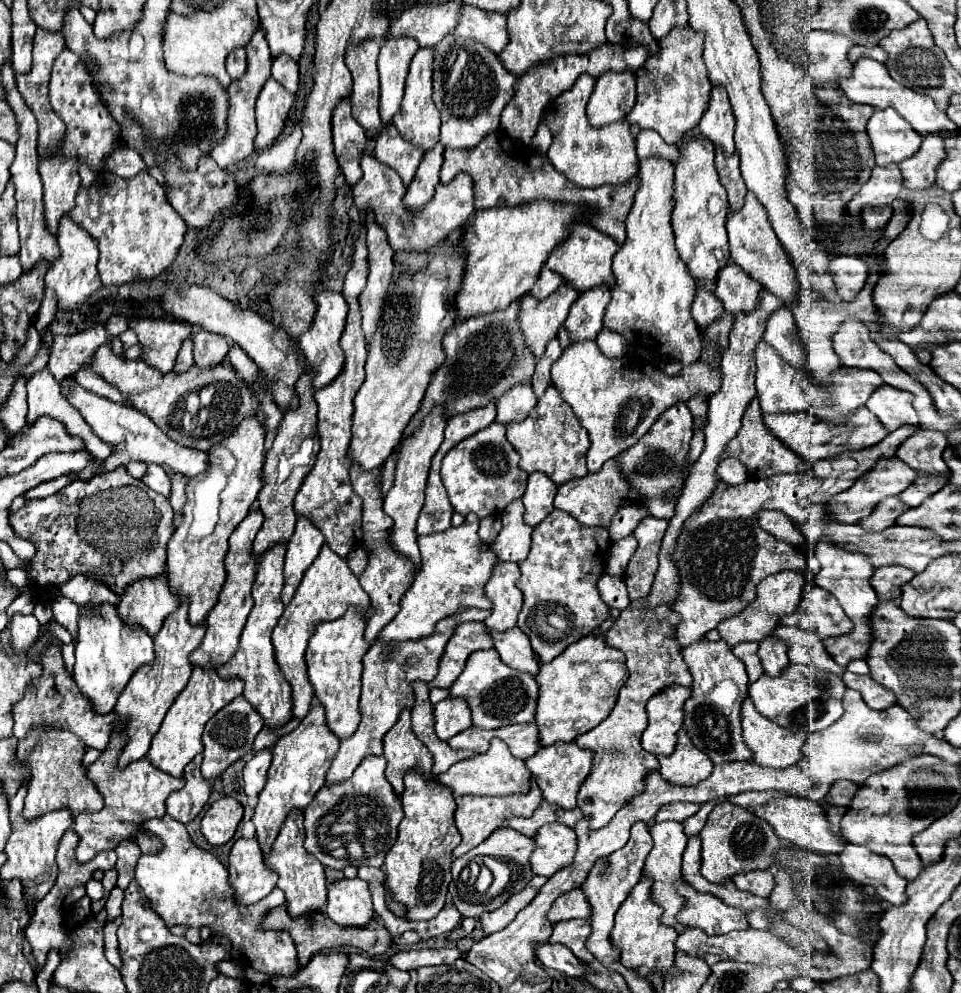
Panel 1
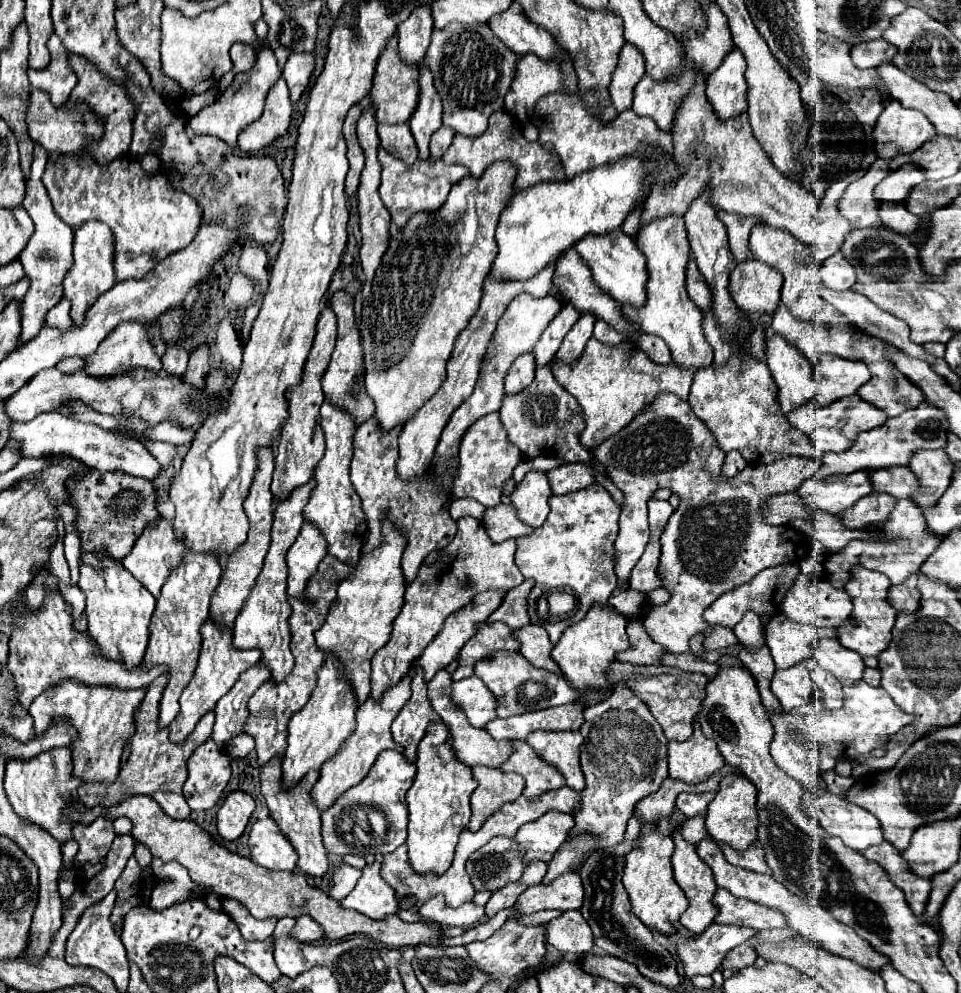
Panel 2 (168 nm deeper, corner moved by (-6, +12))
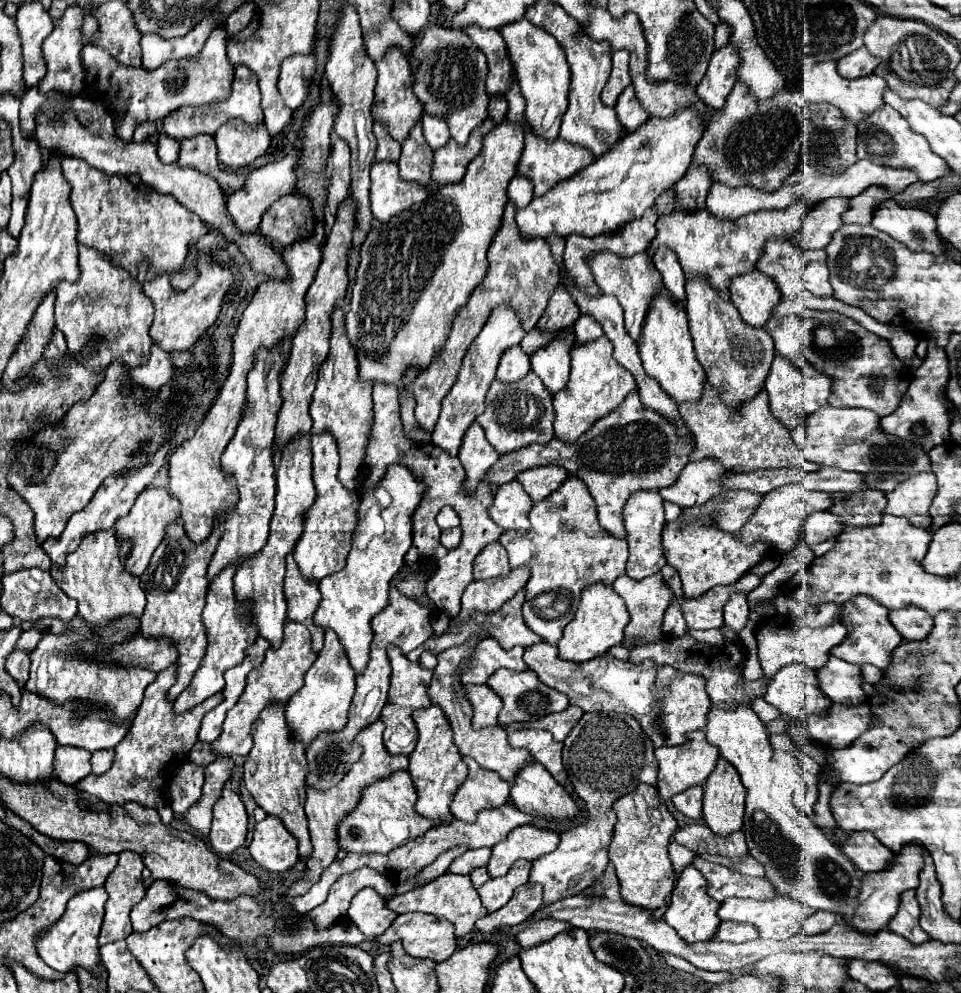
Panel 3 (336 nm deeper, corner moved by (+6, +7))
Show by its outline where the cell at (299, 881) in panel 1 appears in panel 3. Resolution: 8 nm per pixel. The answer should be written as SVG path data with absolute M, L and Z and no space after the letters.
M272 703L268 705L252 727L254 745L246 755L244 763L244 785L252 793L254 801L268 813L278 815L288 831L298 839L300 859L310 855L310 835L308 835L308 821L304 815L304 801L306 801L306 771L308 763L304 757L304 745L296 745L292 737L288 737L288 723L284 721L284 705Z

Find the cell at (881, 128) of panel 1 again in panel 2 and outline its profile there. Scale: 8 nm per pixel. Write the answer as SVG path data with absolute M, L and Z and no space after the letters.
M890 100L876 122L874 144L880 158L892 160L900 154L918 150L934 134L934 126L918 110L914 110L910 120L908 108L904 108L898 100Z

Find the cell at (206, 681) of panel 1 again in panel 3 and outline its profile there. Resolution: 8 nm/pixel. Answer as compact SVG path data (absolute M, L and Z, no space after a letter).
M224 569L224 573L218 573L216 581L210 583L206 607L202 613L206 633L208 633L208 651L206 651L206 657L204 657L200 669L196 671L192 683L178 695L176 705L174 705L176 713L184 713L184 711L196 707L198 703L202 703L204 699L208 699L210 695L222 691L226 669L242 663L246 657L246 647L252 645L256 639L256 629L248 629L248 625L244 625L244 621L240 621L240 617L236 617L236 595L234 595L234 585L232 585L234 573L236 573L236 569Z

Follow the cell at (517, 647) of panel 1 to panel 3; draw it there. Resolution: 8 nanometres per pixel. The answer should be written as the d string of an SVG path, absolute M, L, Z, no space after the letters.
M538 643L526 649L524 661L540 681L560 693L568 695L570 705L582 711L618 711L634 717L642 731L652 739L654 747L682 745L690 731L704 729L708 723L710 697L704 689L704 677L680 673L670 665L656 665L652 661L632 663L610 657L604 653L586 663L564 661L558 657L558 649L548 643Z

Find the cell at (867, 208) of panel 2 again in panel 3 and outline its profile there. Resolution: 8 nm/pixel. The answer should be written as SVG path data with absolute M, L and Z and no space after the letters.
M826 199L812 207L804 215L802 229L792 237L794 245L800 245L800 249L824 249L834 231L842 225L842 213L848 209L846 199Z

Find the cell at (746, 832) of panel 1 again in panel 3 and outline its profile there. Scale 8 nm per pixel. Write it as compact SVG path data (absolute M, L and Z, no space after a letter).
M718 757L714 771L704 783L704 821L716 835L742 829L746 791L740 777L724 757Z

